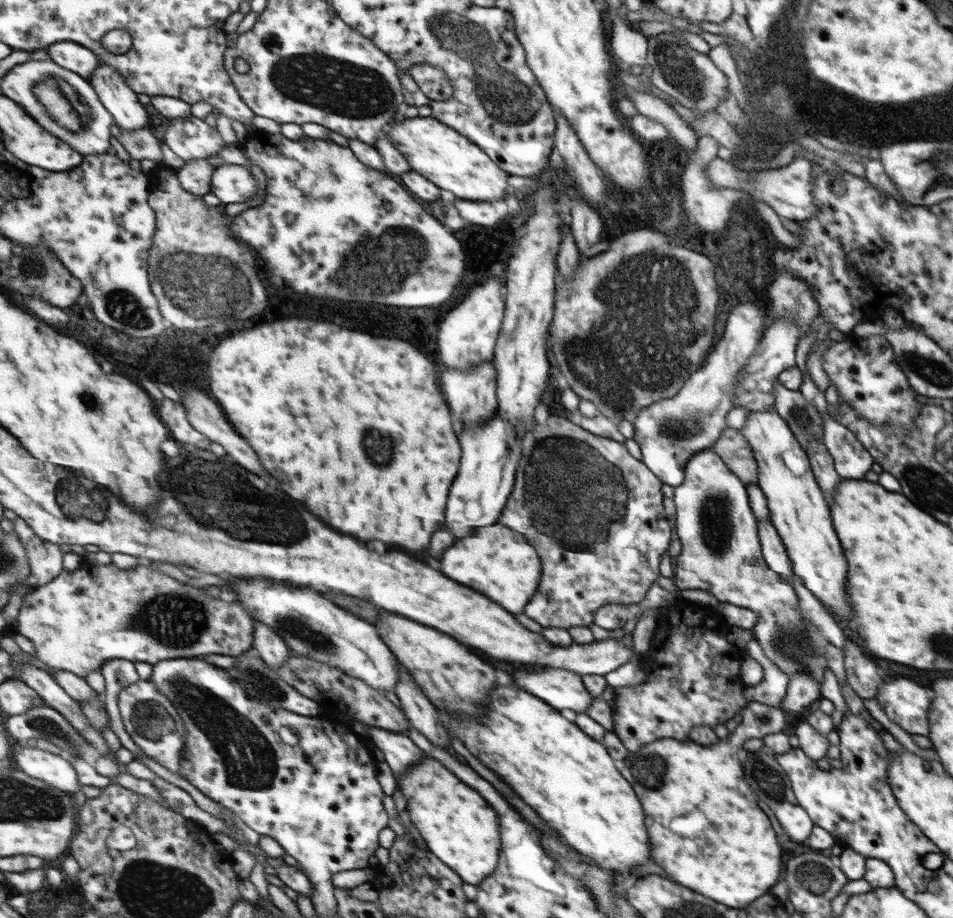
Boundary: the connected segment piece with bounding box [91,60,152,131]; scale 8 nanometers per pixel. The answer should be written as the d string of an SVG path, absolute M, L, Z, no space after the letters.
M104 60L102 64L91 80L116 122L128 131L140 131L140 128L150 126L152 120L146 106L140 102L140 93L115 66Z

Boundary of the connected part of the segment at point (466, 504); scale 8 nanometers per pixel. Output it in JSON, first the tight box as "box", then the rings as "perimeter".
{"box":[446,412,522,538],"perimeter":[[[499,412],[494,413],[491,420],[474,424],[470,430],[462,432],[462,450],[466,450],[466,454],[462,454],[462,474],[458,474],[454,490],[450,490],[450,510],[446,510],[446,526],[456,538],[470,536],[472,528],[499,522],[514,489],[515,472],[522,456],[520,441],[511,424],[502,419]]]}

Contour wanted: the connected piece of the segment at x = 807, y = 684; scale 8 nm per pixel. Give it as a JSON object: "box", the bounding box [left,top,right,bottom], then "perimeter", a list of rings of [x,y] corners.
{"box":[780,672,820,714],"perimeter":[[[799,672],[790,676],[785,697],[782,699],[780,709],[788,714],[800,714],[817,699],[820,699],[820,684],[813,674]]]}

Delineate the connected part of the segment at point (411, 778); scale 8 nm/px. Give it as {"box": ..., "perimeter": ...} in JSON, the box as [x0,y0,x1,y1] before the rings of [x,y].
{"box":[396,756,502,886],"perimeter":[[[432,756],[424,757],[396,778],[397,788],[406,797],[405,810],[414,818],[414,826],[430,842],[430,851],[446,866],[454,866],[466,883],[479,886],[498,866],[498,854],[502,850],[498,814],[474,788],[460,782],[442,764]]]}

